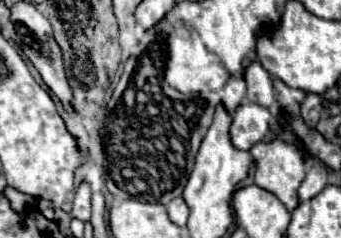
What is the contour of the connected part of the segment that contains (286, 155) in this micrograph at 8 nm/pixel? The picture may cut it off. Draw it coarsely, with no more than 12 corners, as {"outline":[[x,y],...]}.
{"outline":[[282,139],[250,149],[256,185],[294,211],[302,151]]}

